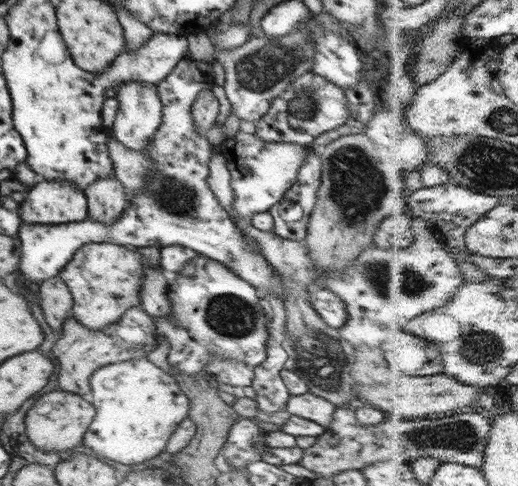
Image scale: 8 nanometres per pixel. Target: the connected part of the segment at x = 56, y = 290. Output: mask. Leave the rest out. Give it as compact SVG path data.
M57 276L42 282L39 290L38 307L42 309L46 323L54 331L62 332L63 323L71 315L70 312L73 307L70 289Z

